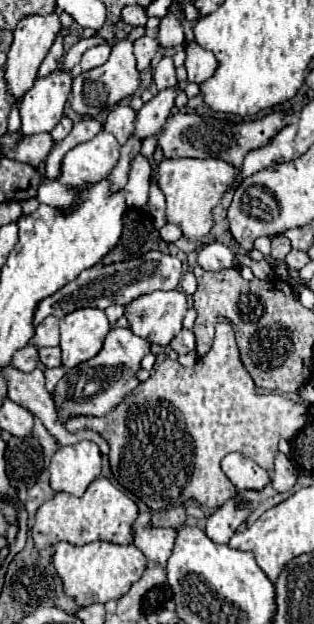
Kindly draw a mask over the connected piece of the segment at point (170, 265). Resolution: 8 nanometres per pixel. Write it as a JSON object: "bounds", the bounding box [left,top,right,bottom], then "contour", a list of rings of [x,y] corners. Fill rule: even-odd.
{"bounds":[34,252,182,326],"contour":[[[148,252],[136,260],[126,260],[126,262],[118,262],[110,266],[96,264],[84,270],[76,280],[68,282],[56,294],[44,298],[38,304],[38,310],[34,314],[34,324],[38,326],[50,314],[56,318],[64,318],[64,314],[70,314],[72,310],[80,310],[88,306],[100,308],[100,310],[106,310],[112,304],[126,306],[138,296],[150,294],[154,290],[176,290],[180,278],[182,278],[182,262],[176,256],[168,256],[162,252]]]}

